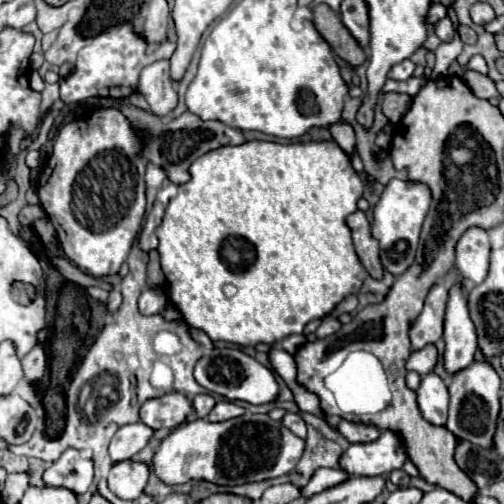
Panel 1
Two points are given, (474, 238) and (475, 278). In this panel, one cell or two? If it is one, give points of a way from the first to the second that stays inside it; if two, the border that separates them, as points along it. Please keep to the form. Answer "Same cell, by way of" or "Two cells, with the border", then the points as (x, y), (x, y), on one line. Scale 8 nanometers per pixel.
Same cell, by way of (476, 248)

